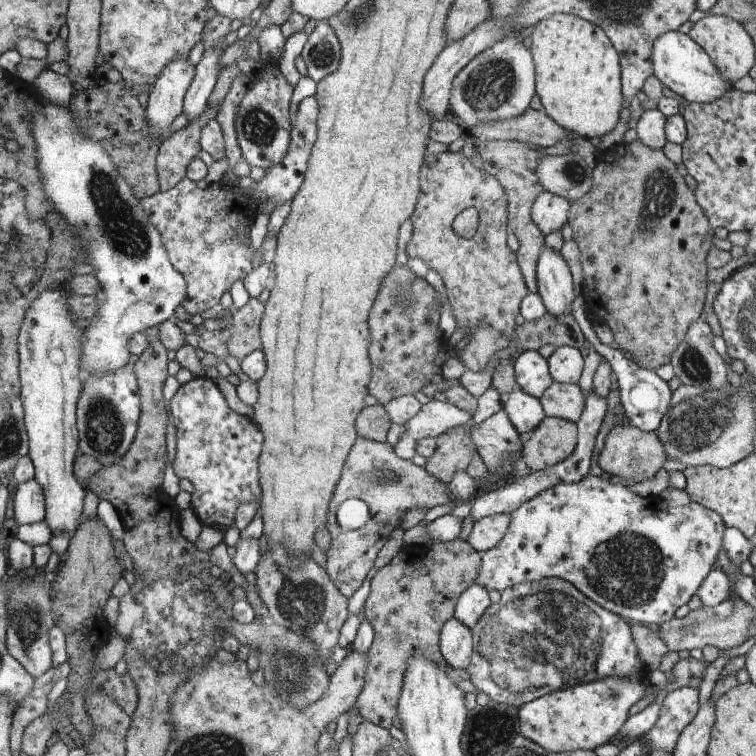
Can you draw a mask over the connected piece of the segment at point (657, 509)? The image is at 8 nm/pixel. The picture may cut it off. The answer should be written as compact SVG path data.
M588 474L582 480L573 482L570 484L557 484L552 488L543 490L540 494L534 496L521 504L514 512L511 512L511 526L500 541L498 546L487 550L482 554L482 564L479 568L479 580L480 586L487 587L488 590L498 590L502 592L508 587L514 587L525 582L538 582L544 578L558 578L572 583L572 586L578 588L582 594L588 596L588 598L594 600L600 604L600 606L606 608L606 610L619 614L626 621L630 623L646 624L646 626L659 627L664 622L672 620L674 612L688 604L690 598L698 592L700 584L704 582L704 578L708 576L710 570L717 566L716 557L722 546L722 538L724 536L724 530L726 526L722 517L716 512L708 510L700 504L690 503L688 506L682 507L669 507L668 503L662 496L657 497L642 497L634 492L625 488L625 485L618 486L618 484L612 484L610 480L607 480L601 475L593 476Z

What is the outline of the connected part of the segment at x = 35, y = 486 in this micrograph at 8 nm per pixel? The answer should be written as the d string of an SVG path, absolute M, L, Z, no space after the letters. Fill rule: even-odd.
M36 479L19 484L14 497L15 520L20 524L34 524L45 520L46 495Z

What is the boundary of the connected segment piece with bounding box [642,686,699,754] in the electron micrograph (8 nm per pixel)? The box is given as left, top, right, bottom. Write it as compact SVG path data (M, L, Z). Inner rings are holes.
M690 686L682 687L680 689L670 690L668 696L662 702L660 708L660 716L656 724L642 737L644 740L644 748L652 750L664 750L664 752L674 752L676 742L685 726L696 716L698 712L698 689Z

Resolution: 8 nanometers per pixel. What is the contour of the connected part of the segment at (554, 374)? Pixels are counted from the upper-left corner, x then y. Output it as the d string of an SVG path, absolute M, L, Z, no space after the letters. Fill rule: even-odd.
M562 345L547 358L551 377L554 381L562 383L577 384L582 372L582 354L577 348Z

